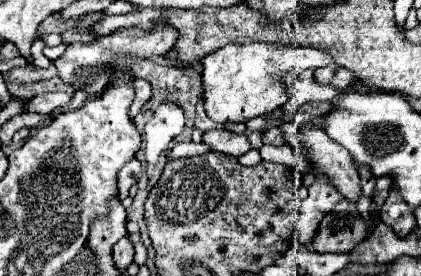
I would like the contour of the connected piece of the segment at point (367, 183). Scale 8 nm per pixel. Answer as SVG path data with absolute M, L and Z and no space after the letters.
M357 164L357 172L361 172L361 192L371 198L373 196L373 188L375 188L375 180L373 180L373 176L369 176L369 168L361 168Z

